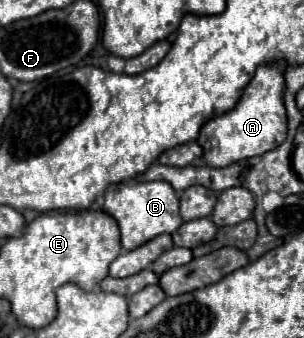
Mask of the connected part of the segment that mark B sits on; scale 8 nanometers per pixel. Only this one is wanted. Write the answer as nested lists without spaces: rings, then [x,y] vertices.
[[[164,180],[110,184],[104,192],[104,210],[118,222],[124,250],[134,250],[158,234],[172,234],[182,224],[178,212],[178,196],[174,188],[170,188],[170,184]]]

